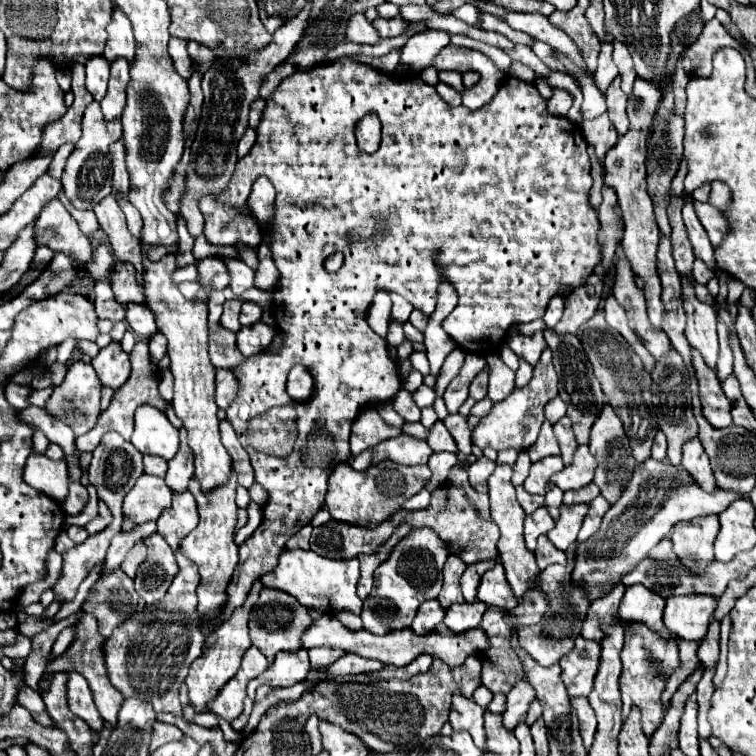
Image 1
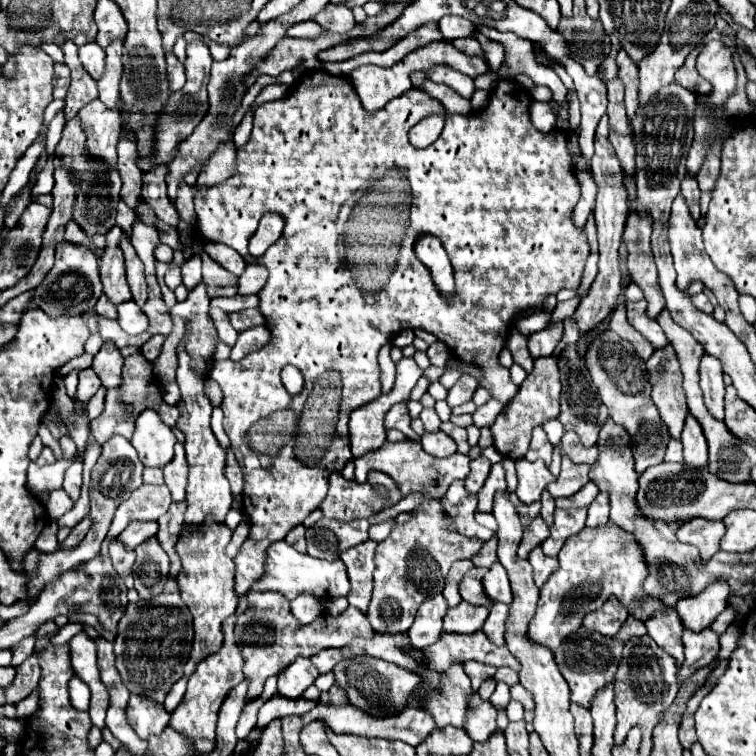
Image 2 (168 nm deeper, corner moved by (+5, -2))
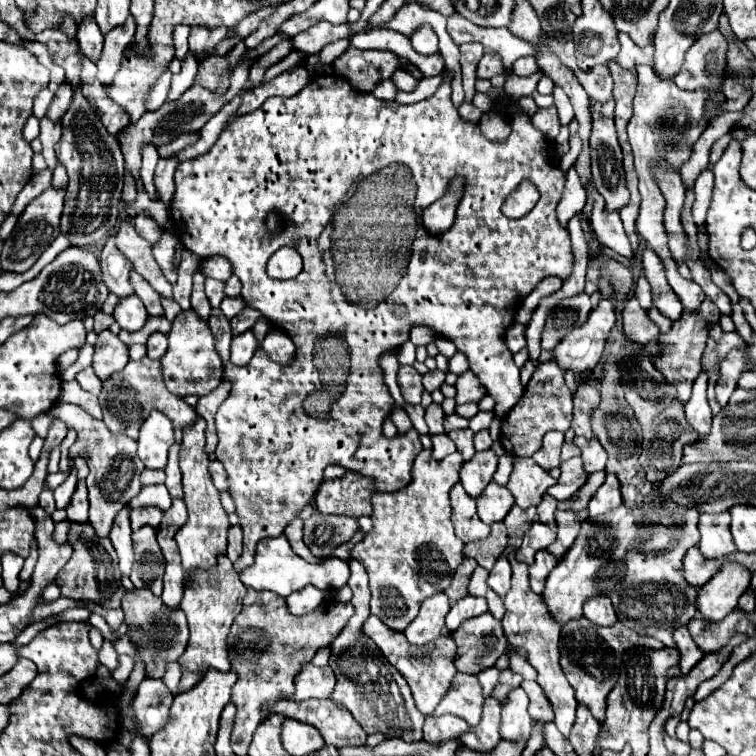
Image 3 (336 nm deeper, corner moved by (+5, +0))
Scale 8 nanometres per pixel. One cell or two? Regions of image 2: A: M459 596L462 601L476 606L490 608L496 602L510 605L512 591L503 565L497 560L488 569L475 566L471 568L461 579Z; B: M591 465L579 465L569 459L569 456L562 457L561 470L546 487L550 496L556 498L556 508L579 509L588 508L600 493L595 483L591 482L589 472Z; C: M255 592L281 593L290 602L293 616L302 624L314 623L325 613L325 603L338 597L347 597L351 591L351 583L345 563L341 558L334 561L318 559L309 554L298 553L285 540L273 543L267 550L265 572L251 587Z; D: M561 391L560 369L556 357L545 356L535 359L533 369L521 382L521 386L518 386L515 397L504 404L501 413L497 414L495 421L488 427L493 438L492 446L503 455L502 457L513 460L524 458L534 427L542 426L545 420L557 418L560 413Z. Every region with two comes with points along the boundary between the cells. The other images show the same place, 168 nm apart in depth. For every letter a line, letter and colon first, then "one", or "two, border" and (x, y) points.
A: two, border (487, 569), (481, 578), (481, 587), (485, 597), (492, 602)
B: two, border (590, 482), (571, 495), (556, 498)
C: two, border (289, 601), (297, 595), (306, 593), (324, 603)
D: one

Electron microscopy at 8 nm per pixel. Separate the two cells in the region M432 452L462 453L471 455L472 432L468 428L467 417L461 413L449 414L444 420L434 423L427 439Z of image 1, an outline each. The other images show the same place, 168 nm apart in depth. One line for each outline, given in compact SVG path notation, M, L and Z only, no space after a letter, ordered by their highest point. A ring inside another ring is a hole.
M461 413L449 414L442 420L458 447L458 451L464 456L471 455L473 445L472 432L468 428L467 417Z
M442 420L434 423L425 441L427 441L428 445L431 447L432 452L459 453L454 438L452 438L452 435L450 435L446 426L442 423Z

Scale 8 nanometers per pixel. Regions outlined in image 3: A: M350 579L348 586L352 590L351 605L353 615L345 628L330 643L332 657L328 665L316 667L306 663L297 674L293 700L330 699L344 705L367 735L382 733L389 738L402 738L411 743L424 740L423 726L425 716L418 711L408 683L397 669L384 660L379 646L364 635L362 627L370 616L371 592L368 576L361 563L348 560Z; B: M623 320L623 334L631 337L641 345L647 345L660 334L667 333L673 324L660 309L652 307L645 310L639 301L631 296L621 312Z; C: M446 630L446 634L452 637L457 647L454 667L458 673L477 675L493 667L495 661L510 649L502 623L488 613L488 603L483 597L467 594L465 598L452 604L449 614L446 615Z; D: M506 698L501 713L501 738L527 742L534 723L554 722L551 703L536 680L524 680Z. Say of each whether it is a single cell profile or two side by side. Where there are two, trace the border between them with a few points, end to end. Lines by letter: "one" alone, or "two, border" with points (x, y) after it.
A: two, border (328, 664), (336, 679), (335, 688), (331, 693), (332, 697)
B: two, border (648, 310), (647, 315), (658, 326), (660, 333)
C: two, border (487, 613), (467, 618), (459, 626), (447, 632)
D: two, border (520, 686), (527, 695), (527, 712), (534, 722)

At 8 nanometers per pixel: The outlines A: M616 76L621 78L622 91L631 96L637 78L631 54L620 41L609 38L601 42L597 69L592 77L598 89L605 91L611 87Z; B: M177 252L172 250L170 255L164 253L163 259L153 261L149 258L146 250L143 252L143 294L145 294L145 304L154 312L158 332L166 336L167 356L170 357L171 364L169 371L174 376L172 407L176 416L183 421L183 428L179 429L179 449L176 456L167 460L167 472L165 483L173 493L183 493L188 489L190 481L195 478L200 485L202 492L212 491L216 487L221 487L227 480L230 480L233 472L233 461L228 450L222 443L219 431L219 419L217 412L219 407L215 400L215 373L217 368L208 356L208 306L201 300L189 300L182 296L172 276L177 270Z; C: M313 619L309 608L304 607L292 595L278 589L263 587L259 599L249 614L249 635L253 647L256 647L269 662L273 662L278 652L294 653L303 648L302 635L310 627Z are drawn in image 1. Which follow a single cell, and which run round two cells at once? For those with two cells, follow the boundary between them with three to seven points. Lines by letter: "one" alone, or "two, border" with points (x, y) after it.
A: two, border (612, 40), (612, 60), (619, 75)
B: two, border (182, 428), (186, 432), (186, 441), (194, 457), (194, 477)
C: one

